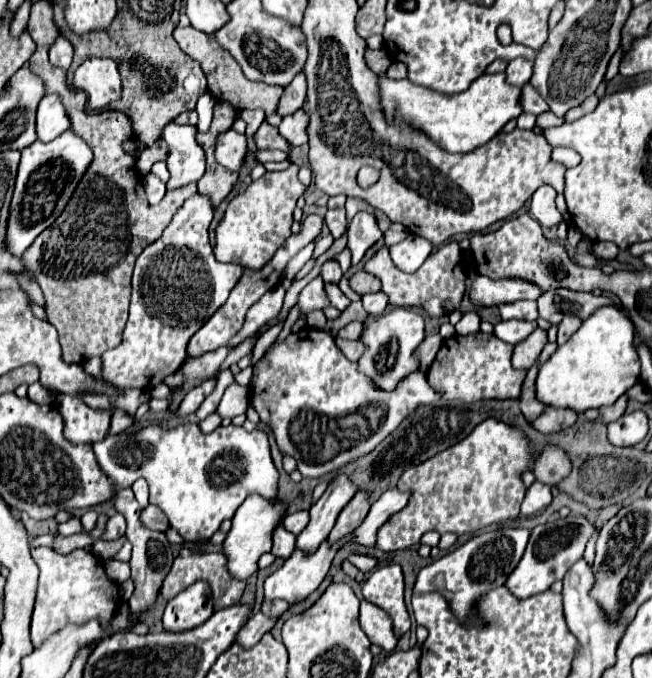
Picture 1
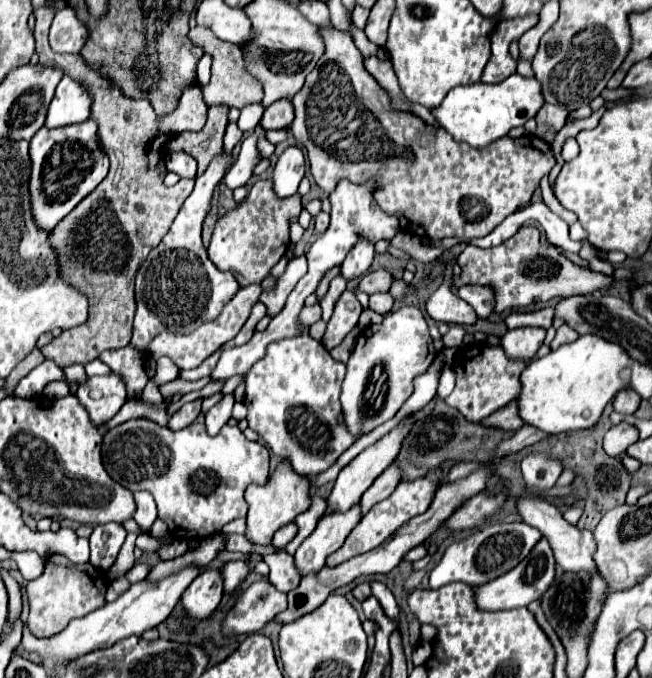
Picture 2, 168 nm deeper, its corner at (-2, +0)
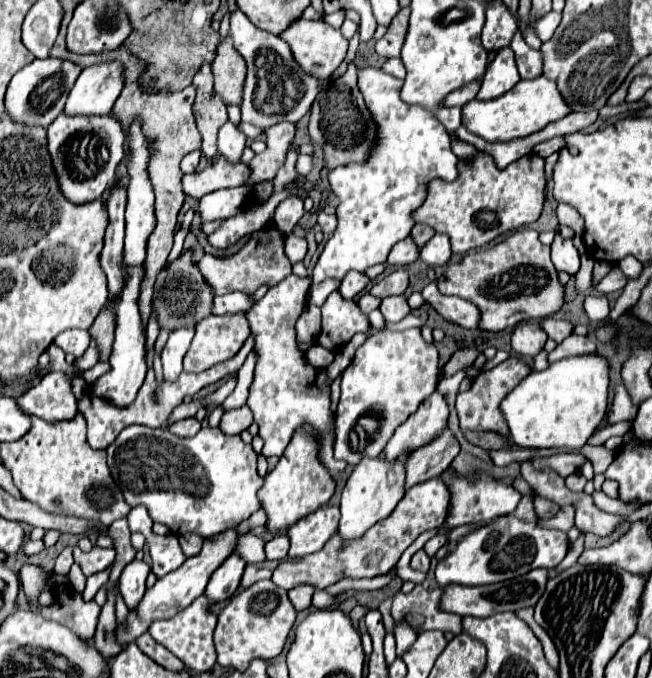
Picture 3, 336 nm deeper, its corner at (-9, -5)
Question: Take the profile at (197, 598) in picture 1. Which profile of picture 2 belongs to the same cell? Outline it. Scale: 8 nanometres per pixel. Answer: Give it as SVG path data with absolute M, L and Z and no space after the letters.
M219 569L203 571L183 593L181 605L191 619L209 617L223 597L223 577Z

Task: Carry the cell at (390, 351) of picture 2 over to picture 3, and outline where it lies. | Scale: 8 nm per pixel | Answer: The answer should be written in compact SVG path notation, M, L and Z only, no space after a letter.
M410 328L402 332L378 332L370 336L358 350L350 366L342 374L342 396L336 408L336 444L334 458L346 460L348 464L358 464L364 456L374 458L382 452L386 442L392 438L394 430L418 410L420 402L426 400L438 384L438 348L424 342L420 328Z

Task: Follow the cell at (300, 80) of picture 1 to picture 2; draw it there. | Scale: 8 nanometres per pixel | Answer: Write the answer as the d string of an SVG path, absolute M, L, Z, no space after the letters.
M289 99L275 101L269 105L261 117L263 129L287 129L293 121L293 105Z

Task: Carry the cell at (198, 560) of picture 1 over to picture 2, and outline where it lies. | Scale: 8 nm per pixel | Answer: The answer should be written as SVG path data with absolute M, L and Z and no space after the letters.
M229 561L225 563L221 573L225 579L225 593L231 595L239 587L239 583L249 575L249 565L243 561Z

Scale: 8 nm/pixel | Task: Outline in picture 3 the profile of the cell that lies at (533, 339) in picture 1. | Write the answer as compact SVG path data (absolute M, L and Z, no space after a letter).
M526 322L514 328L512 332L512 350L518 356L534 358L546 344L548 336L542 332L542 328L536 322Z

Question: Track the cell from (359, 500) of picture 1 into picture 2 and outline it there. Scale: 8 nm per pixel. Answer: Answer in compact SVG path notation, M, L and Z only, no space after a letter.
M393 463L393 465L389 465L389 467L375 479L375 483L363 493L363 497L361 497L361 509L363 509L363 513L367 513L375 503L379 503L379 501L383 501L385 497L389 497L399 483L401 483L401 479L399 479L399 465Z

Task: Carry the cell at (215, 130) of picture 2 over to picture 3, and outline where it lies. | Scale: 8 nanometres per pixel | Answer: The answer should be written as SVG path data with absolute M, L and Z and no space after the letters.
M204 64L194 80L192 86L196 88L196 102L194 102L194 116L198 130L202 134L202 154L212 160L216 156L216 138L222 124L228 120L224 102L214 94L212 88L212 74L210 64Z

